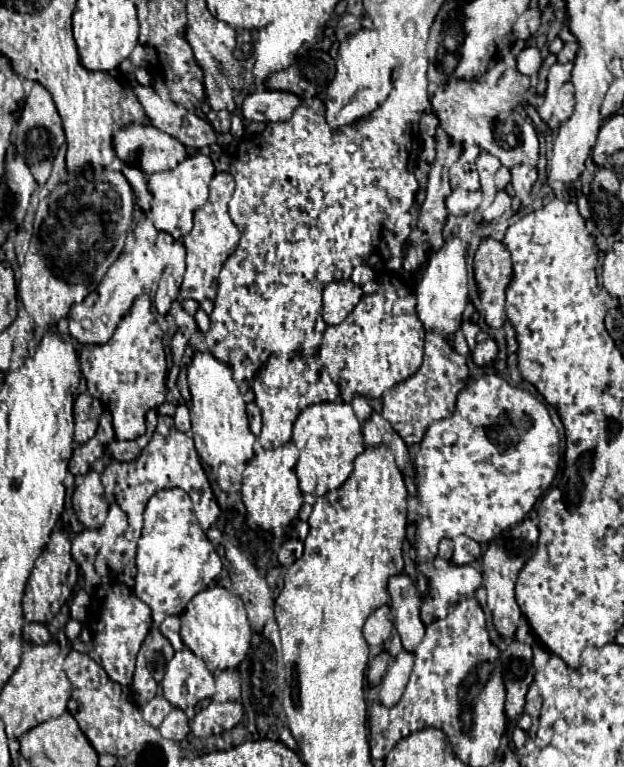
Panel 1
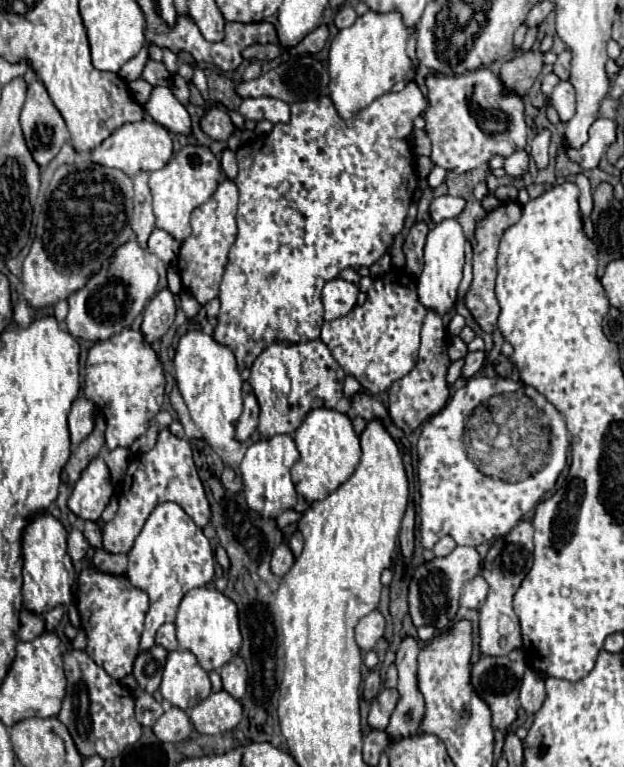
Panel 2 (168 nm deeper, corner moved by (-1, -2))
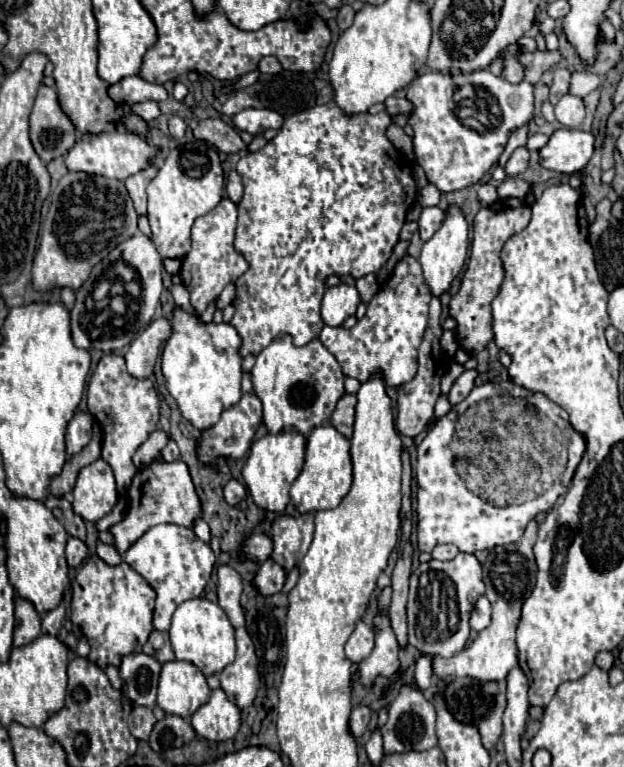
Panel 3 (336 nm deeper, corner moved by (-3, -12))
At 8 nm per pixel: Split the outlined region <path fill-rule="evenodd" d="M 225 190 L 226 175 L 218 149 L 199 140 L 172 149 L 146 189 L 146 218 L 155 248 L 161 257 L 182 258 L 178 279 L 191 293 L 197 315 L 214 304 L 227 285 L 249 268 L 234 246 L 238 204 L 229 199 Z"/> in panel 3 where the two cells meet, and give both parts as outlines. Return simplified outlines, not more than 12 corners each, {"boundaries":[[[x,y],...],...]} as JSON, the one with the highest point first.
{"boundaries":[[[217,148],[170,151],[146,189],[161,257],[185,258],[195,219],[221,202]],[[238,204],[193,223],[178,279],[197,315],[249,268],[234,246]]]}

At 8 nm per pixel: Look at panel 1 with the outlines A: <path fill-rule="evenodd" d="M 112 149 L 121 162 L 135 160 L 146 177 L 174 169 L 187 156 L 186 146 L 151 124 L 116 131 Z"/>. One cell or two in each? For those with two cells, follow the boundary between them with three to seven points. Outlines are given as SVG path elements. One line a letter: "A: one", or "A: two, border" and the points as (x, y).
A: one

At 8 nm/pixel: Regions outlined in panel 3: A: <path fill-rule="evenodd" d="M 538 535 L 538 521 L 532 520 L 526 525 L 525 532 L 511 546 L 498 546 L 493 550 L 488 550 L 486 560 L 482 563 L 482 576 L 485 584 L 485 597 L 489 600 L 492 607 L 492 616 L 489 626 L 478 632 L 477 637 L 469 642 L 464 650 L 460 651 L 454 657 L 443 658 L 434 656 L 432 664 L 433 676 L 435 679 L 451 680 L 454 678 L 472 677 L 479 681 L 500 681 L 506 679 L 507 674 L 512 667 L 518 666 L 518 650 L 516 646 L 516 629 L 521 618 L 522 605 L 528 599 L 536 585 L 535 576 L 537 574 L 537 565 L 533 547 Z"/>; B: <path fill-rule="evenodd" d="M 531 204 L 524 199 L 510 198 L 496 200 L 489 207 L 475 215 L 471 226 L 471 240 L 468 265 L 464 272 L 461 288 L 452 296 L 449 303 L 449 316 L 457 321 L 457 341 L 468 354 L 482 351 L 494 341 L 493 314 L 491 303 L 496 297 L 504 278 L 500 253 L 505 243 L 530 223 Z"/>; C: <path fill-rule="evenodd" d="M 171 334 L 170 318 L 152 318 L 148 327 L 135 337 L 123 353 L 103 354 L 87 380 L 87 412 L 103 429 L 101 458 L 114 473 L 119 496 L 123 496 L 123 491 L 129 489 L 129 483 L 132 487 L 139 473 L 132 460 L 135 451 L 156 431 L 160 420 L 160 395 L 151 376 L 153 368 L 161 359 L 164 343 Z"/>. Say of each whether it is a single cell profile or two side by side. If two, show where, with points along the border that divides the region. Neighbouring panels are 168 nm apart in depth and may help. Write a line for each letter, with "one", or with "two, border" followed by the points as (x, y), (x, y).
A: one
B: one
C: two, border (123, 353), (123, 361), (129, 373), (136, 378), (150, 378)

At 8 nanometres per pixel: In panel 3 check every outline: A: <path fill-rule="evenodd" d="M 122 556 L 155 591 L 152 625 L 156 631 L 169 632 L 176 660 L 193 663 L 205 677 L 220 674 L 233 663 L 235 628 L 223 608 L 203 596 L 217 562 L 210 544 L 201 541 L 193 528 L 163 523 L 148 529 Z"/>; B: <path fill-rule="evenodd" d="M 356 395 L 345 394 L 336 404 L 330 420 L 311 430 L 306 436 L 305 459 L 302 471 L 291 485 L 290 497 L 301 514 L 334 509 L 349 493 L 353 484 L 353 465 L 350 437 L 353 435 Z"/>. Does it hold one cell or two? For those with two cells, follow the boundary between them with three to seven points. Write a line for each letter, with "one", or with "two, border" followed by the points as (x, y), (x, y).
A: two, border (202, 595), (185, 600), (172, 613), (169, 631)
B: two, border (328, 421), (338, 431), (349, 440)

